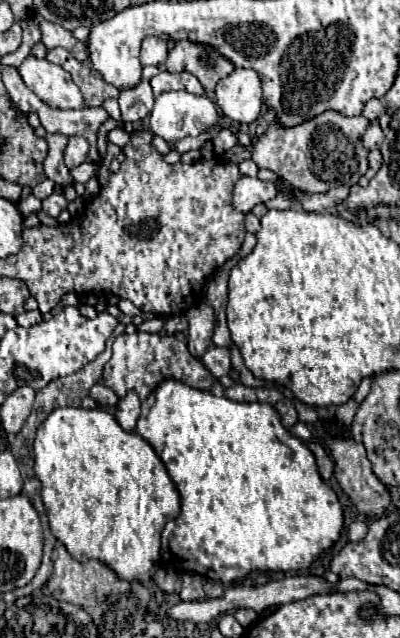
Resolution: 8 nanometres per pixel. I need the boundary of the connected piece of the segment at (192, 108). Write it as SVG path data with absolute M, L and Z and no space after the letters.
M170 91L170 93L158 95L156 103L154 103L154 109L150 113L152 133L162 137L164 141L198 137L200 133L216 127L218 121L220 121L220 115L216 111L216 105L206 95L192 95L192 93L186 93L186 91Z

